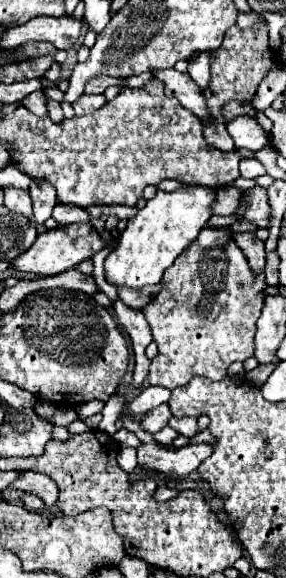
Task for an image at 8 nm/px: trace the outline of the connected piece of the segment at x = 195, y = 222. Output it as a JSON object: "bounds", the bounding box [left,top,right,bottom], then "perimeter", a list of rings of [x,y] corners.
{"bounds":[104,186,214,288],"perimeter":[[[186,186],[184,190],[176,192],[162,192],[158,190],[146,206],[128,220],[126,228],[122,230],[116,248],[104,260],[104,274],[106,282],[116,288],[142,288],[146,284],[158,284],[162,274],[176,256],[188,248],[198,232],[206,226],[208,218],[212,216],[210,204],[214,200],[214,190],[200,188],[200,186]]]}

